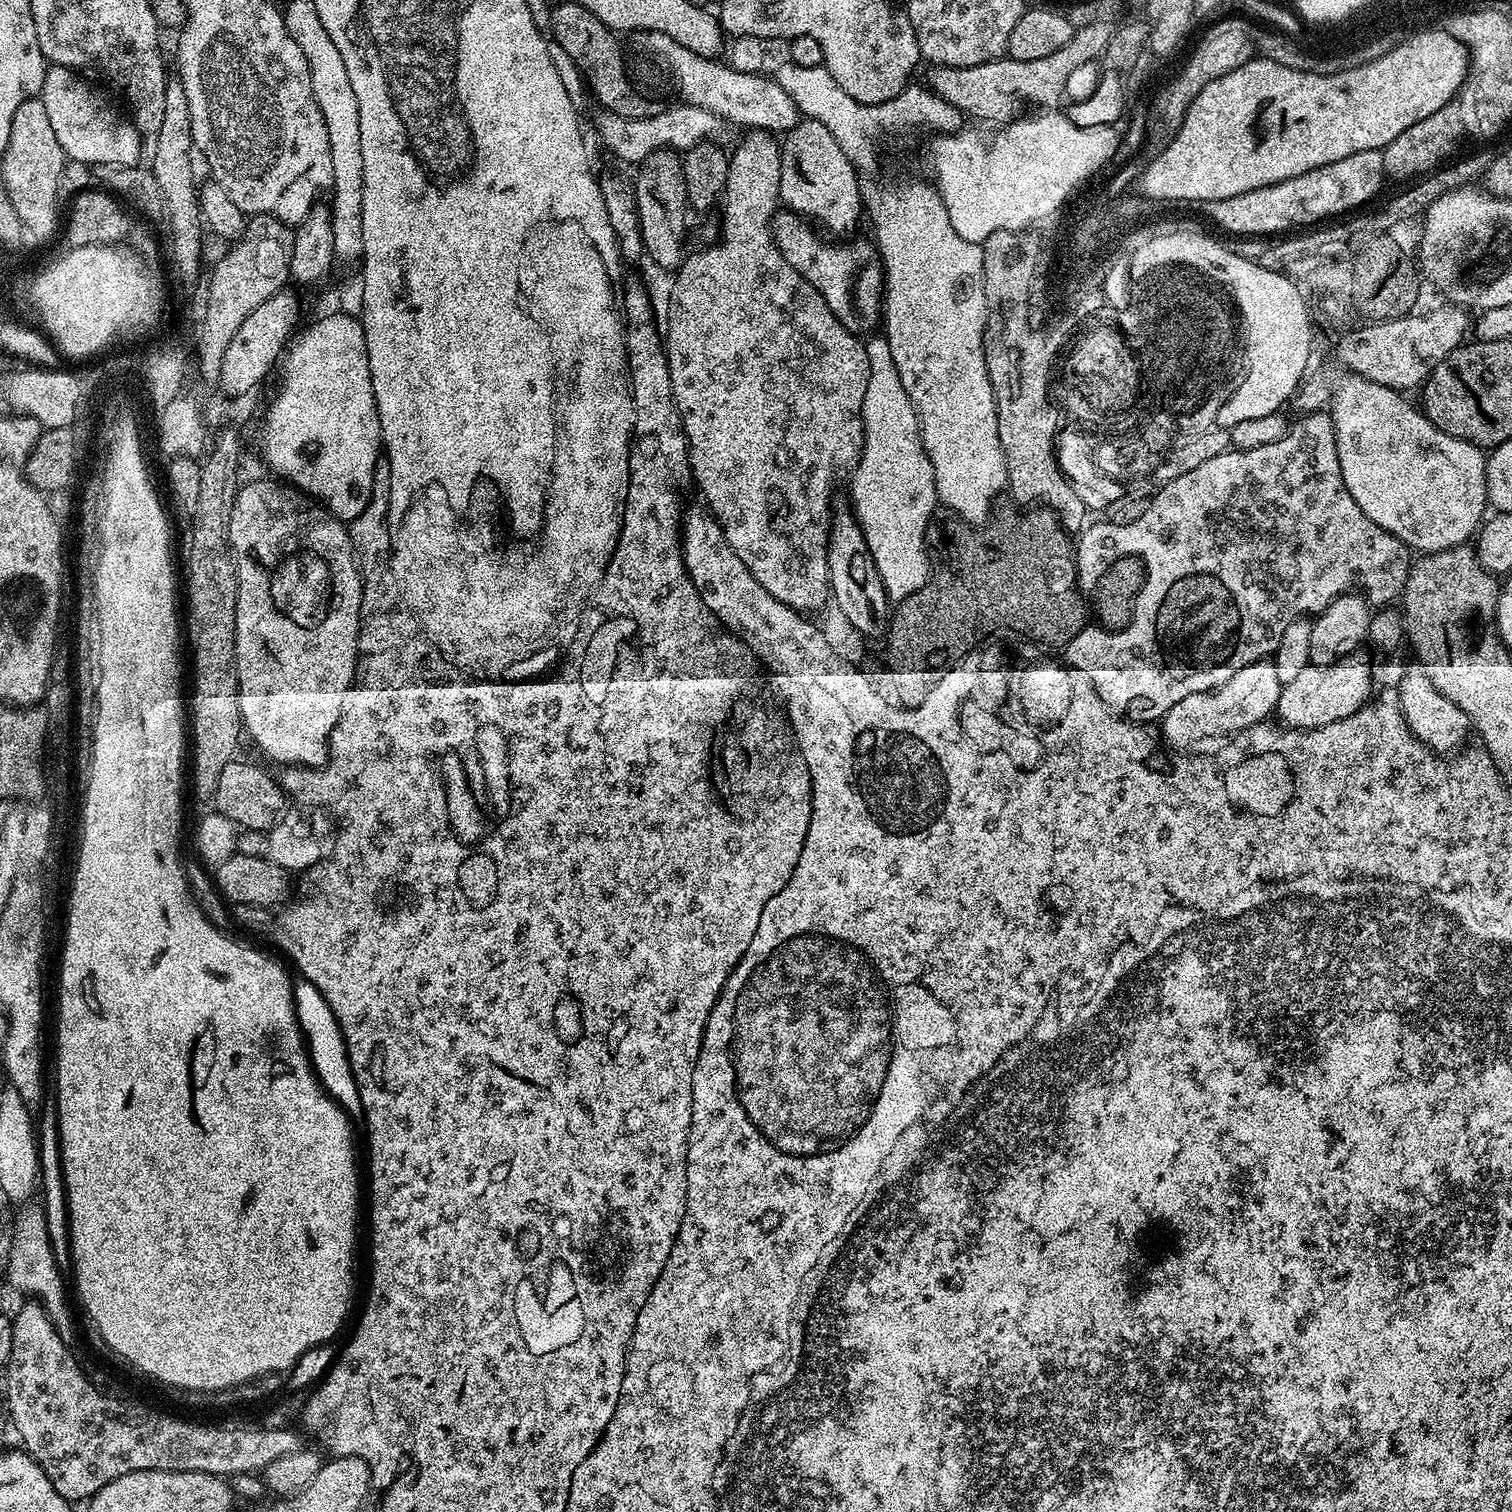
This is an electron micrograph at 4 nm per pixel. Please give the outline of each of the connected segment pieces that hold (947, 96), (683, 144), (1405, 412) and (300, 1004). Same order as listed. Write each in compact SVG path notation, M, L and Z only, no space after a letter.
M1107 20L1090 22L1090 26L1075 29L1070 42L1066 42L1066 46L1059 50L1054 50L1054 54L1046 54L1046 58L1001 58L969 68L951 68L937 64L927 69L929 72L926 84L965 117L993 120L993 125L1003 126L1013 119L1012 111L1023 100L1028 104L1041 104L1039 107L1044 110L1055 109L1056 103L1065 95L1070 74L1078 66L1099 61L1108 48L1113 31L1113 25Z
M677 102L673 108L665 107L656 115L644 119L622 118L613 112L599 111L596 118L596 130L601 142L618 158L639 164L654 150L670 148L687 150L696 144L703 144L722 127L720 117L710 114L693 104Z
M1355 374L1349 375L1347 378L1349 380L1332 393L1330 415L1334 422L1336 441L1338 442L1338 466L1342 466L1342 478L1346 482L1346 490L1350 490L1350 498L1354 498L1354 502L1358 502L1358 506L1362 506L1362 514L1366 514L1366 518L1370 518L1370 522L1382 526L1382 530L1397 536L1403 544L1408 545L1413 553L1441 552L1447 548L1459 548L1467 545L1477 535L1478 529L1485 519L1484 508L1489 507L1487 498L1488 470L1485 453L1470 442L1459 440L1449 433L1444 433L1442 429L1436 428L1415 403L1412 405L1410 401L1403 400L1400 397L1403 395L1397 389L1387 388L1378 382L1370 382Z
M300 980L293 987L293 1000L296 1008L296 1019L305 1035L309 1059L313 1071L321 1083L321 1087L332 1097L336 1103L353 1119L361 1119L361 1096L358 1094L356 1080L349 1066L348 1051L345 1050L345 1040L342 1038L341 1028L329 1003L322 998L321 992L310 982Z

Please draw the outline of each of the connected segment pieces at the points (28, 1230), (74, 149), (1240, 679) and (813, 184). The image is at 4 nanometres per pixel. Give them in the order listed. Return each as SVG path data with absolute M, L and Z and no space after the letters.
M23 1205L16 1213L14 1238L10 1251L10 1262L4 1269L9 1284L28 1298L36 1299L46 1310L47 1316L64 1340L71 1341L72 1314L66 1304L66 1290L62 1278L62 1268L53 1252L52 1240L49 1238L48 1220L41 1205Z
M52 66L44 73L44 85L39 94L42 106L50 118L50 126L62 146L65 157L89 166L122 162L135 165L140 159L142 133L123 111L119 112L102 93L91 88L70 68Z
M1271 659L1256 660L1250 666L1228 679L1215 692L1199 692L1182 698L1167 711L1161 719L1161 737L1178 752L1191 751L1192 744L1202 742L1205 738L1224 736L1226 738L1243 732L1252 725L1267 721L1274 713L1278 698L1281 697L1283 684L1274 670Z
M801 118L791 130L783 133L780 169L780 204L787 211L811 218L813 221L820 220L819 227L829 228L832 232L850 231L855 226L856 219L862 216L862 180L859 180L861 177L858 175L858 169L850 162L850 158L846 158L846 154L842 154L842 146L838 146L834 134L830 134L830 130L826 130L822 122Z

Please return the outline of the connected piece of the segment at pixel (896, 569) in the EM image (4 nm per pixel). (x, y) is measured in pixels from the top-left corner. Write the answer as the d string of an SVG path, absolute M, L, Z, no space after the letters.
M869 335L866 347L870 358L870 382L866 382L866 398L862 398L864 448L860 452L860 461L854 465L854 471L851 473L851 507L861 530L864 531L868 549L878 566L878 574L884 580L889 601L899 602L914 594L928 580L930 553L926 537L928 521L938 508L936 479L934 466L924 449L924 439L920 436L920 420L916 417L916 408L906 394L906 386L902 386L902 378L898 378L894 354L890 354L887 336Z

